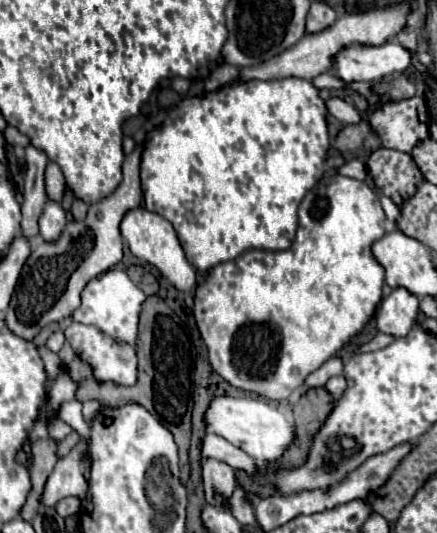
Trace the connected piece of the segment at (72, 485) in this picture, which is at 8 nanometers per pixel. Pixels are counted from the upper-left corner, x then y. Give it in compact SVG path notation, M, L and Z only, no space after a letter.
M80 441L66 457L60 457L56 463L56 469L46 481L42 505L50 507L56 505L64 497L78 497L84 499L88 491L88 483L82 473L82 457L88 453L88 445Z

